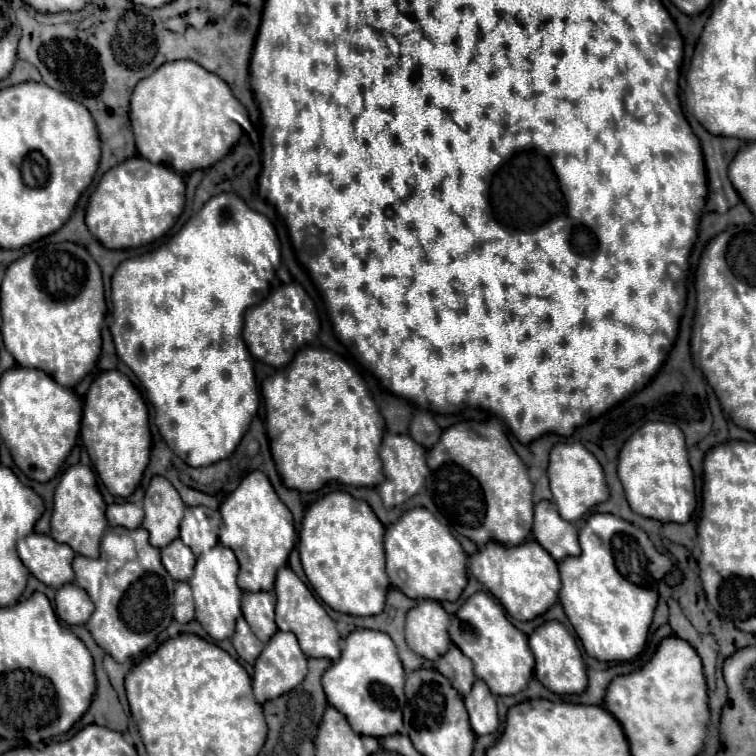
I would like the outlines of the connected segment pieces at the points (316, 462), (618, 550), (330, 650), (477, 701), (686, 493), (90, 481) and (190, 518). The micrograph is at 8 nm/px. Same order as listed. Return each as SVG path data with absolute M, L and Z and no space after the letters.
M303 347L283 371L261 383L267 437L275 467L287 489L319 491L329 481L353 487L383 483L379 443L385 421L363 377L337 353Z
M592 513L579 529L579 543L583 553L577 559L567 557L559 563L561 591L558 602L563 605L589 657L595 657L599 661L631 661L643 651L647 643L647 633L659 599L657 583L665 573L673 569L673 563L667 555L657 551L657 547L641 527L635 527L621 517L615 519L615 515L611 513Z
M281 567L277 581L275 581L275 595L277 595L277 607L275 607L275 623L281 631L293 631L301 651L307 657L325 657L325 659L339 659L339 633L335 627L335 621L327 615L323 605L313 597L309 587L291 571L291 567Z
M477 679L471 693L465 695L463 699L465 699L467 713L469 713L471 729L477 735L495 733L499 727L499 719L497 719L497 705L489 687L481 679Z
M649 421L639 431L635 431L635 435L627 439L619 453L617 475L635 513L663 523L687 523L691 519L691 513L697 505L693 471L687 457L685 435L677 425Z
M77 463L71 465L63 475L55 489L55 507L51 517L51 537L59 543L67 543L75 553L97 559L101 557L101 539L107 531L105 517L105 501L97 489L95 473Z
M185 505L177 538L181 539L195 555L199 555L215 545L222 545L217 537L220 522L221 516L218 510Z

